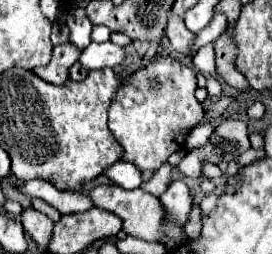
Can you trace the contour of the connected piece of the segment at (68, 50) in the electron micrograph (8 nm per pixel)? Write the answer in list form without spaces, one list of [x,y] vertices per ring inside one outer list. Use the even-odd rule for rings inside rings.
[[[70,42],[60,44],[54,48],[50,64],[44,68],[34,68],[32,72],[50,84],[66,84],[70,80],[68,72],[72,68],[72,64],[80,58],[80,54],[82,54],[82,50],[76,48],[74,44],[70,44]]]

